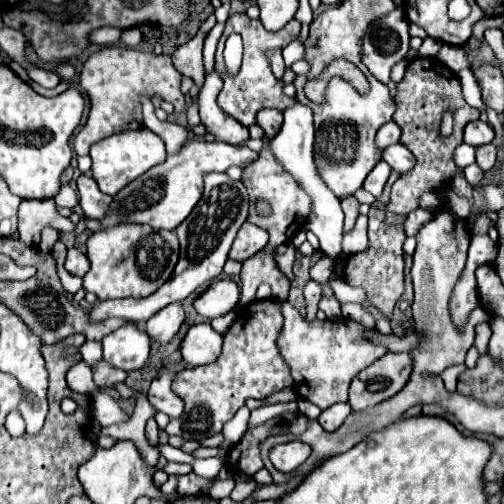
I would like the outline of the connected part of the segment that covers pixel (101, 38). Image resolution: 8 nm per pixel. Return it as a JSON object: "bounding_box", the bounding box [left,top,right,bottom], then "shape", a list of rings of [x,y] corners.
{"bounding_box":[91,26,121,46],"shape":[[[105,26],[105,28],[99,28],[91,34],[91,40],[95,44],[101,44],[101,46],[111,46],[111,40],[121,40],[121,28],[111,28],[111,26]]]}

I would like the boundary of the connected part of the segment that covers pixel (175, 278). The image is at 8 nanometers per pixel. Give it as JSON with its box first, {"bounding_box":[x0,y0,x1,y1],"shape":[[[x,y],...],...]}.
{"bounding_box":[91,174,249,324],"shape":[[[207,174],[205,192],[201,200],[197,202],[193,212],[177,226],[177,236],[181,242],[181,256],[175,266],[175,272],[171,274],[171,280],[163,284],[159,292],[153,292],[153,296],[147,296],[143,300],[121,298],[121,300],[99,302],[91,310],[91,320],[99,322],[109,316],[121,316],[123,320],[141,324],[141,322],[147,322],[155,312],[159,312],[167,304],[185,300],[199,286],[203,286],[205,282],[211,282],[223,272],[229,248],[235,240],[237,230],[247,220],[247,216],[249,216],[249,196],[247,196],[245,184],[241,180],[231,180],[227,174]]]}

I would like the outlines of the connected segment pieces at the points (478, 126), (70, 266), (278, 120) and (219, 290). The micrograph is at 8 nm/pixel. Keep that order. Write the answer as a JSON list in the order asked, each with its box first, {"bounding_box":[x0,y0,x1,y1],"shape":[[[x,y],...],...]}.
[{"bounding_box":[465,120,495,148],"shape":[[[475,120],[475,122],[469,122],[467,128],[465,128],[465,142],[475,146],[475,148],[493,142],[493,138],[495,138],[495,130],[487,122]]]},{"bounding_box":[65,248,89,278],"shape":[[[69,248],[67,258],[65,258],[65,270],[73,276],[83,278],[89,272],[89,258],[83,252],[79,252],[77,248]]]},{"bounding_box":[257,110,283,138],"shape":[[[259,110],[257,112],[257,124],[265,130],[267,138],[273,138],[279,134],[283,126],[283,112],[279,110]]]},{"bounding_box":[195,278,239,318],"shape":[[[231,278],[215,280],[197,300],[195,310],[205,318],[217,318],[231,312],[239,302],[239,286]]]}]

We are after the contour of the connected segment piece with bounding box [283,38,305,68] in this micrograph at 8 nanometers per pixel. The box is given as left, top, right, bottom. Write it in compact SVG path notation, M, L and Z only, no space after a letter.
M295 38L287 48L283 48L283 58L285 58L285 66L289 68L295 60L301 60L303 58L303 44L299 38Z

